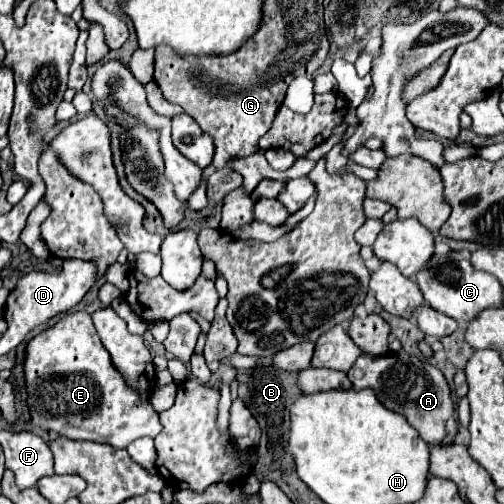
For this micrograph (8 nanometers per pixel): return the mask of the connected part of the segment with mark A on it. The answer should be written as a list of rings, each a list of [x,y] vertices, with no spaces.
[[[400,352],[374,358],[362,354],[358,362],[350,368],[348,378],[354,384],[354,390],[370,388],[374,392],[380,392],[376,394],[378,402],[384,404],[388,410],[402,414],[410,422],[410,426],[414,426],[420,432],[422,440],[430,446],[446,446],[454,442],[460,428],[456,402],[452,400],[450,386],[444,374],[422,356]]]

